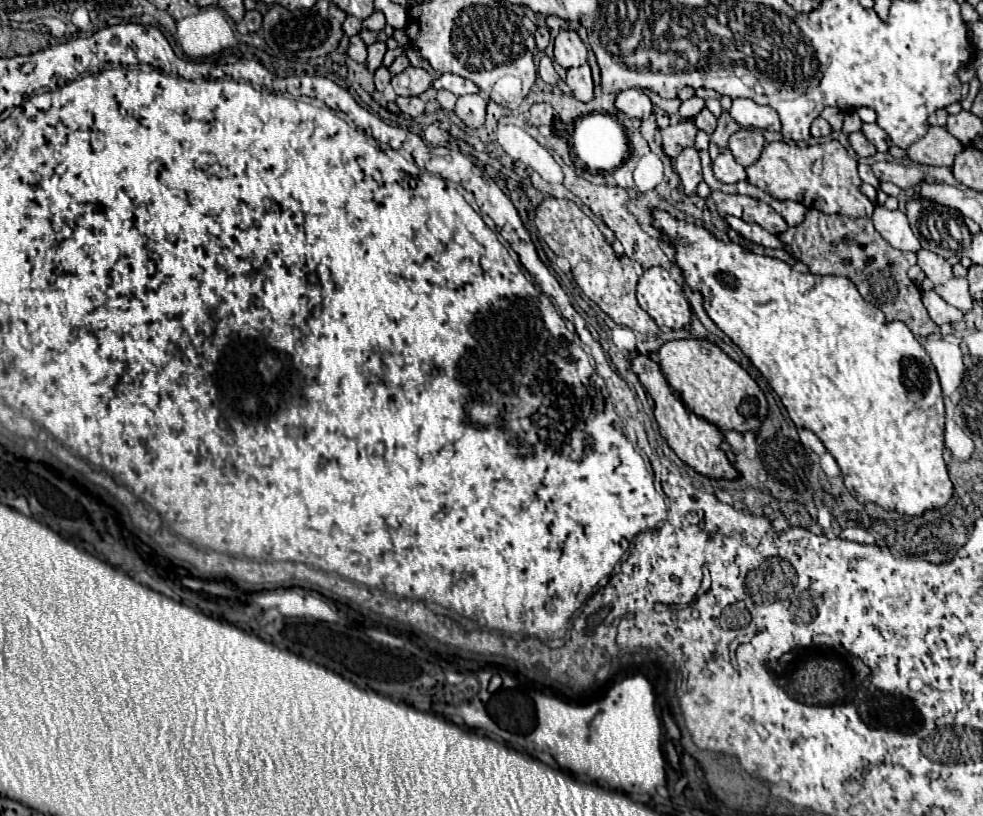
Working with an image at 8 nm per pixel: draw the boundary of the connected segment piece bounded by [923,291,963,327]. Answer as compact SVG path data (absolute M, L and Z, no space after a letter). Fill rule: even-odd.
M925 291L923 293L923 305L929 311L929 317L941 327L947 323L957 323L963 319L963 311L959 311L957 307L951 307L949 303L945 303L935 291Z

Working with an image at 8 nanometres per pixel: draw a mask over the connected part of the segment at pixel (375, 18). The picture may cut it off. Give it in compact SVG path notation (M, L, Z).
M373 11L371 17L367 17L367 19L363 21L363 27L365 27L365 29L371 29L371 31L381 31L385 25L387 25L387 21L385 21L383 11Z

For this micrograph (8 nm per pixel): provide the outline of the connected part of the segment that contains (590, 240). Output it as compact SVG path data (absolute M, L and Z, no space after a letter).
M547 197L539 203L535 215L535 227L541 239L557 253L563 255L571 263L571 273L579 289L597 303L617 325L625 325L643 335L657 335L659 327L655 321L639 307L635 299L637 281L643 273L637 261L631 261L627 255L617 255L613 247L605 241L603 233L595 227L595 223L573 203L567 199Z

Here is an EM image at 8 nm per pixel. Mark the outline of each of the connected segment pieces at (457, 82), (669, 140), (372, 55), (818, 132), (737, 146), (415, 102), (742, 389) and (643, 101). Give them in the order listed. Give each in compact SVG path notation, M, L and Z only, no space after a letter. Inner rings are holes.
M443 73L439 79L433 81L433 87L435 89L441 89L443 87L443 89L455 93L457 97L459 95L465 95L465 93L479 93L479 87L473 81L463 79L459 75L453 75L453 73Z
M683 121L677 123L675 127L665 127L661 129L663 137L663 149L665 153L675 159L685 147L695 147L695 135L697 135L697 125L693 121Z
M377 41L377 43L369 45L367 67L369 67L371 71L375 71L375 69L381 65L381 61L383 61L383 57L385 57L385 51L387 51L387 45L385 45L383 41Z
M817 117L817 119L813 121L813 125L811 125L811 135L813 135L815 139L819 139L819 137L829 137L829 135L831 135L831 125L829 125L823 117Z
M739 129L729 139L729 151L733 153L735 161L743 167L749 167L753 161L757 161L763 147L765 147L765 139L755 129Z
M397 97L397 105L403 113L407 113L411 117L419 117L425 109L425 103L419 97Z
M675 339L659 349L659 367L683 403L721 431L757 431L767 417L767 401L751 375L709 339Z
M623 89L617 93L615 99L615 107L619 111L623 111L629 117L637 117L637 119L647 119L653 111L651 111L651 99L641 91L641 89Z

